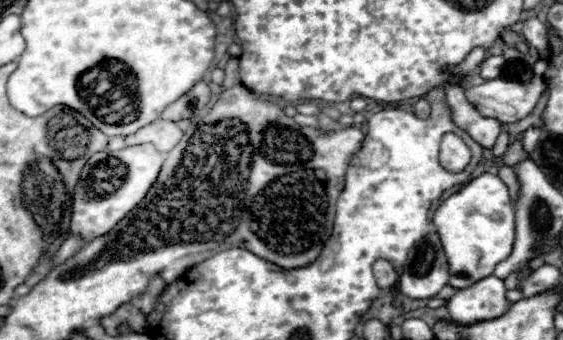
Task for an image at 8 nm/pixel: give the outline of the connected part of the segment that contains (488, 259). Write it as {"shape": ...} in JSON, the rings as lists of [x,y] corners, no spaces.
{"shape":[[[489,172],[473,178],[459,192],[445,198],[435,210],[433,224],[437,228],[449,264],[447,284],[455,290],[469,288],[471,284],[491,276],[495,266],[503,262],[513,250],[515,208],[505,182]]]}

